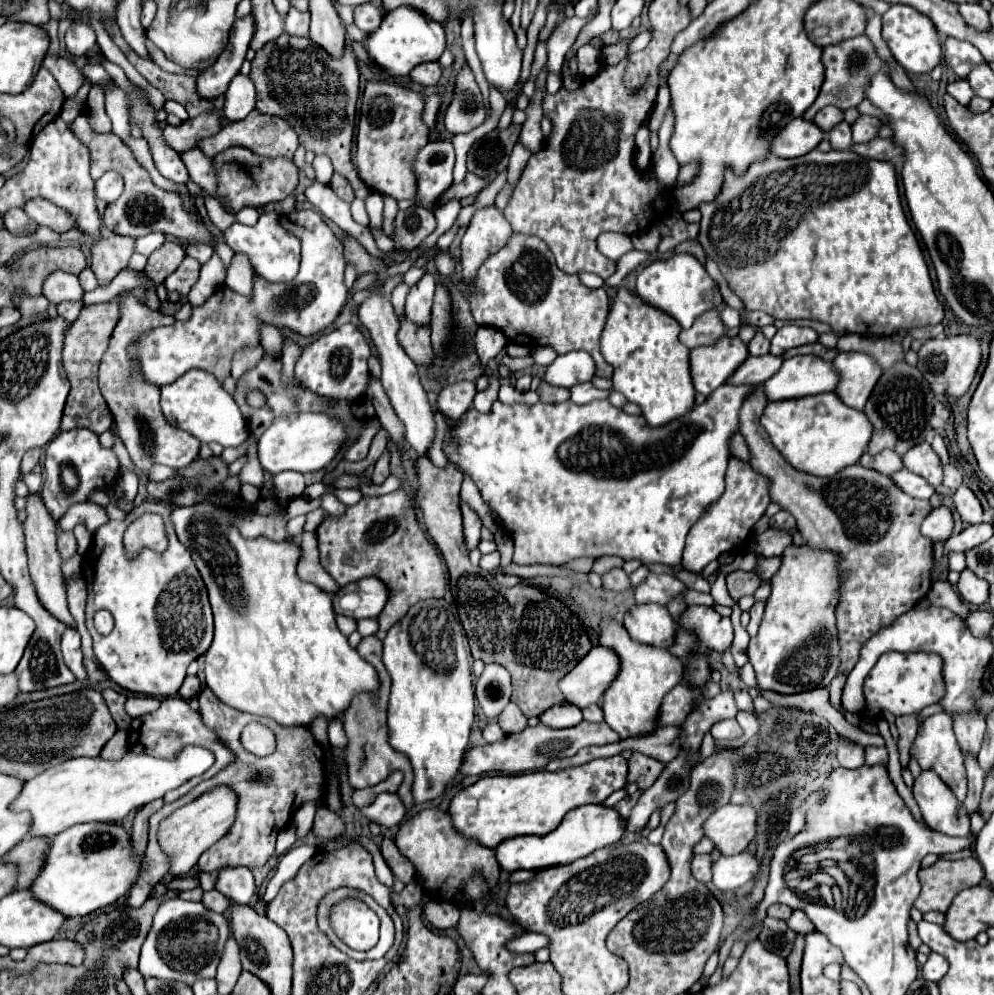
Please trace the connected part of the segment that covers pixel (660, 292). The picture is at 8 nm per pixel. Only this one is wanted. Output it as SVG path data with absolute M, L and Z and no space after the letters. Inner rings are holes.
M676 254L668 260L656 260L656 262L648 264L638 274L636 294L644 302L648 302L648 304L664 310L672 318L676 318L682 328L690 328L694 324L694 320L702 312L708 310L708 306L716 312L722 312L726 308L726 302L724 302L716 282L708 276L702 262L692 254ZM710 294L712 294L712 302L710 302Z

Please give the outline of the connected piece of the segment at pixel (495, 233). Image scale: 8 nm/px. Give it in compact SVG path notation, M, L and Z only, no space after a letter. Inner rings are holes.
M496 206L476 210L462 238L462 256L460 256L468 294L474 292L472 278L480 268L480 262L496 254L496 250L504 248L510 236L512 228L508 226L508 220L502 216L502 212Z

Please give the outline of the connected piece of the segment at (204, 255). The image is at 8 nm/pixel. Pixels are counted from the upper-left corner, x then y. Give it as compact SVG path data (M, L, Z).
M194 242L194 244L188 244L186 246L186 256L192 256L196 258L200 264L208 262L208 258L212 256L212 246L210 244L202 244L202 242Z

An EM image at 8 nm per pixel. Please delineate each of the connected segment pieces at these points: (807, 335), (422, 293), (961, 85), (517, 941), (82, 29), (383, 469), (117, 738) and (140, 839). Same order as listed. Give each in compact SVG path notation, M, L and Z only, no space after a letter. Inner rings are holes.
M782 326L776 336L772 338L772 348L770 352L774 356L782 356L786 350L796 348L796 346L804 346L804 344L812 344L818 340L818 334L812 328L802 328L802 326Z
M424 274L418 284L412 286L406 300L406 318L416 322L418 326L430 324L430 308L436 290L436 280L432 274Z
M966 80L950 82L948 84L948 94L954 96L962 106L968 106L970 100L972 100L972 96L974 96L974 92L972 92L972 88L970 88L970 84Z
M526 932L520 938L514 938L512 942L508 942L508 950L514 950L514 952L536 952L536 950L544 948L546 944L548 944L548 936L536 934L536 932Z
M76 22L68 28L66 32L66 48L70 52L70 56L78 58L84 56L88 52L88 48L92 48L96 44L96 34L92 30L90 24L86 22Z
M384 450L382 456L378 458L376 466L374 466L374 474L372 474L372 482L374 484L382 484L386 480L386 476L390 474L390 450Z
M118 730L118 732L108 740L108 744L104 746L104 750L102 750L100 756L104 756L106 760L116 760L116 758L122 758L122 756L126 754L126 750L128 750L128 732Z
M157 799L154 802L150 802L148 806L142 806L136 812L134 828L132 828L132 852L136 856L144 856L144 850L146 850L146 844L148 844L148 818L156 810L160 810L162 804L164 804L163 799Z

